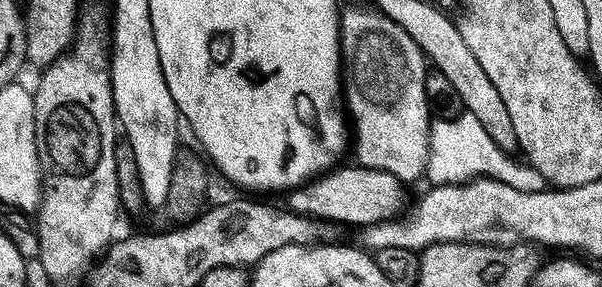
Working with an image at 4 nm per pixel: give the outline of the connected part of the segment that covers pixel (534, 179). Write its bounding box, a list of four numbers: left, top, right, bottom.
[425,117,547,192]

